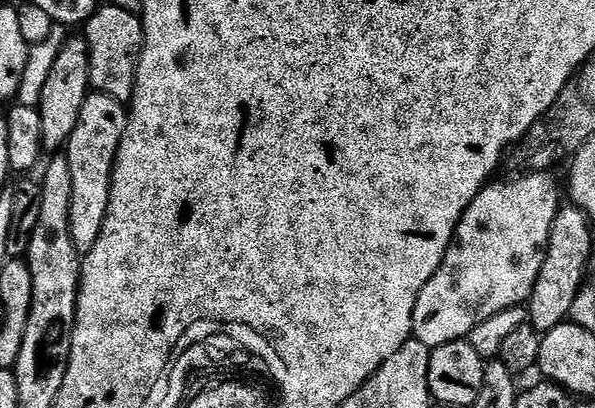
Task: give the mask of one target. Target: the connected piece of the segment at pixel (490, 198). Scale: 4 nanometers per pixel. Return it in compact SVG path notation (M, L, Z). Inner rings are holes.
M530 171L525 175L527 177L518 177L507 185L487 184L476 199L472 199L456 227L452 243L436 275L428 279L424 291L420 291L420 299L416 299L416 311L412 315L413 340L424 343L430 349L461 341L469 338L472 330L480 327L484 319L492 319L492 315L500 315L500 311L508 311L517 305L525 306L529 302L546 258L548 239L560 202L558 181L553 172Z

